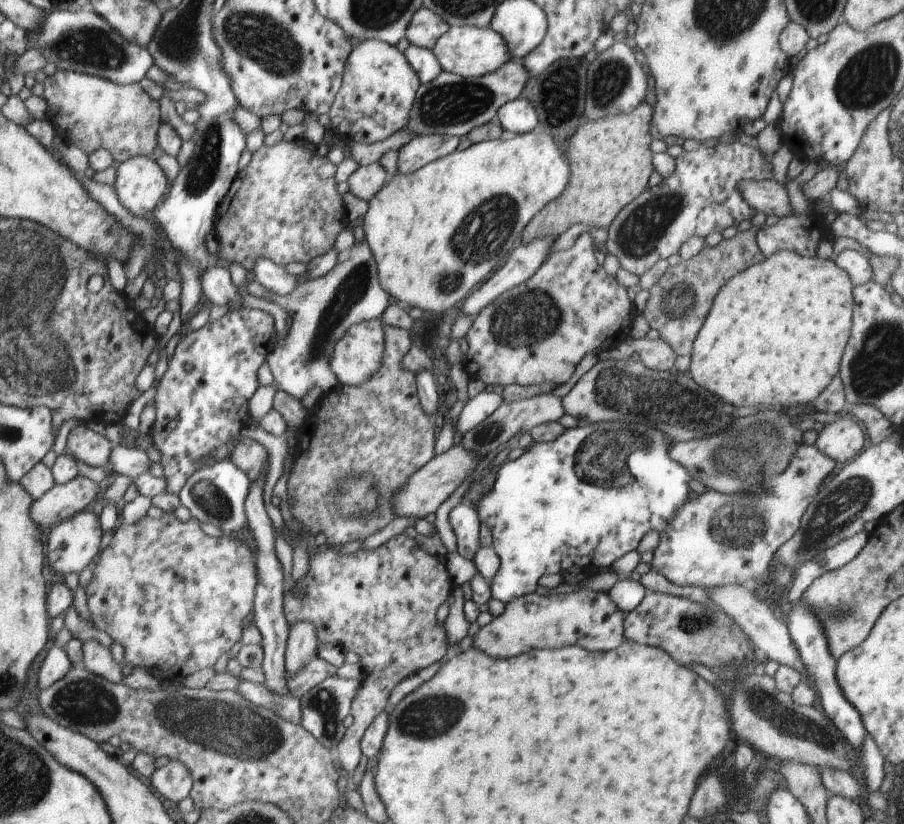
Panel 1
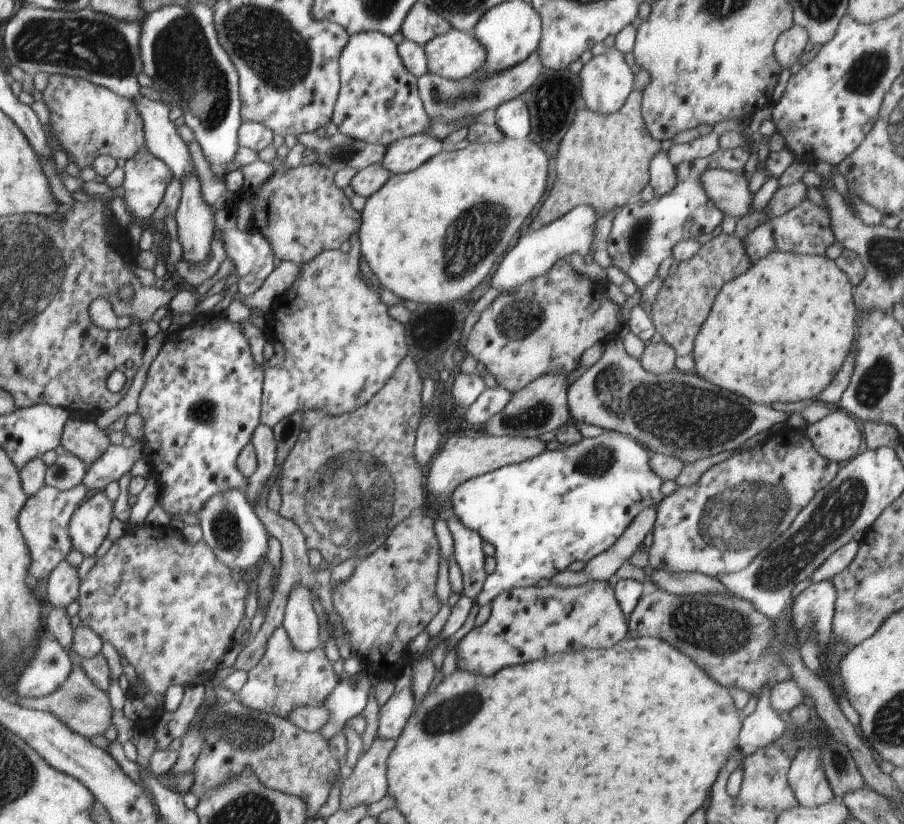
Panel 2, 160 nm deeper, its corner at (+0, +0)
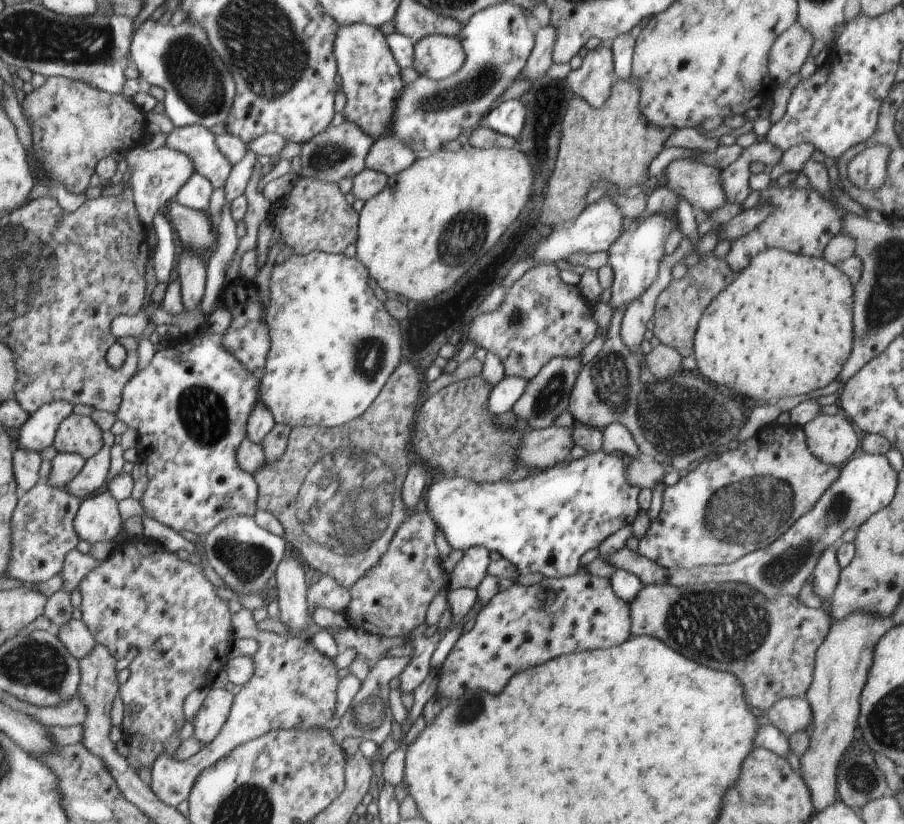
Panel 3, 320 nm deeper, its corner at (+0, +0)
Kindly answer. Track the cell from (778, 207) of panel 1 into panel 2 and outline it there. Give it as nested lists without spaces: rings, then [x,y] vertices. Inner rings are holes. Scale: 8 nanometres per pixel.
[[[719,168],[708,169],[703,172],[703,175],[700,175],[700,182],[708,198],[726,216],[733,216],[738,219],[748,212],[754,195],[749,191],[749,182],[745,179],[742,172]]]

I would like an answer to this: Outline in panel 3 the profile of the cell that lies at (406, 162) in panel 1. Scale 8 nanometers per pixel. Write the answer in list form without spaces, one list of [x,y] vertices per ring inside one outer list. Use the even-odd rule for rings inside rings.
[[[394,137],[376,139],[365,158],[365,168],[394,176],[416,160],[415,152]]]

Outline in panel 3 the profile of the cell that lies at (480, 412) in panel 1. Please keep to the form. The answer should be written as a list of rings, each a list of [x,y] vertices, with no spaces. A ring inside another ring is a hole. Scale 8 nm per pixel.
[[[520,376],[504,377],[492,388],[492,392],[488,396],[488,402],[486,402],[488,410],[494,416],[500,416],[505,412],[512,411],[514,404],[524,394],[526,384],[528,384],[528,381],[520,378]]]

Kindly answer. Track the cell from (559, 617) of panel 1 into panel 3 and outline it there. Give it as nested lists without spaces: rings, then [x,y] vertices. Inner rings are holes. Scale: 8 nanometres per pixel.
[[[581,568],[577,574],[572,574],[572,576],[568,577],[544,577],[540,584],[533,586],[522,586],[515,583],[510,588],[499,592],[496,594],[496,596],[491,598],[488,604],[486,604],[486,606],[481,608],[480,612],[478,612],[478,616],[476,616],[476,625],[474,628],[472,628],[470,632],[462,633],[462,636],[460,636],[458,642],[454,644],[454,647],[452,648],[450,654],[448,654],[446,661],[440,668],[440,682],[438,682],[438,691],[436,696],[446,698],[448,702],[454,702],[454,700],[462,698],[462,696],[464,696],[466,693],[466,690],[484,690],[484,692],[488,692],[488,694],[500,694],[512,676],[515,676],[521,671],[526,671],[535,668],[536,666],[545,664],[548,662],[548,660],[553,660],[558,656],[563,656],[566,654],[573,654],[577,651],[608,649],[623,644],[629,637],[632,636],[631,625],[631,610],[629,608],[629,604],[626,604],[624,600],[620,600],[620,598],[616,596],[611,586],[611,580],[609,578],[602,578],[594,574],[589,574],[583,568]]]

